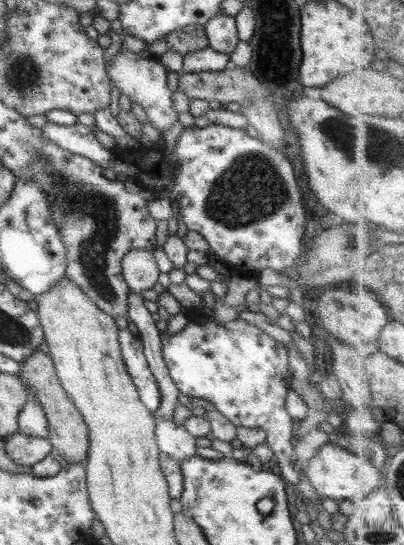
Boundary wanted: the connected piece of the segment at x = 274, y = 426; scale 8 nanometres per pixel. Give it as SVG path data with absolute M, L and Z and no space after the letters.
M235 319L218 323L214 320L202 320L198 324L186 324L180 332L168 336L163 332L160 336L162 359L168 370L168 377L176 386L179 394L190 398L199 398L209 402L228 422L235 427L261 428L266 433L266 444L270 446L280 469L279 477L296 485L299 474L294 472L295 454L290 445L292 435L292 419L284 411L284 398L289 390L290 375L288 372L287 350L284 346L261 332L253 325Z

